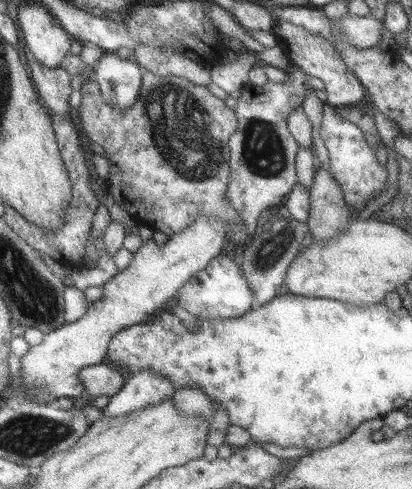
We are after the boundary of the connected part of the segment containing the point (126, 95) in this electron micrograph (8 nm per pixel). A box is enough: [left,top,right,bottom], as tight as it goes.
[93,52,143,109]

